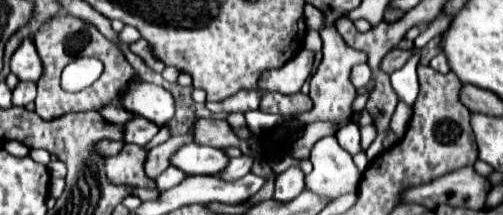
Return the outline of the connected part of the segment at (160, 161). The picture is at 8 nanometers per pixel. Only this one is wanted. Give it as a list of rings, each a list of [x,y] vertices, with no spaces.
[[[192,134],[172,136],[168,142],[152,148],[152,150],[148,152],[148,160],[146,160],[146,174],[148,174],[150,178],[156,178],[158,174],[162,174],[162,172],[170,166],[168,158],[172,158],[172,154],[174,154],[176,150],[180,150],[180,146],[184,146],[184,144],[188,144],[188,142],[194,142],[194,136],[192,136]]]

